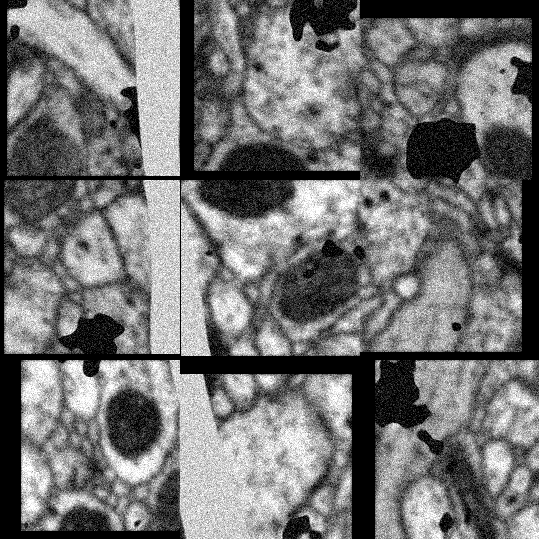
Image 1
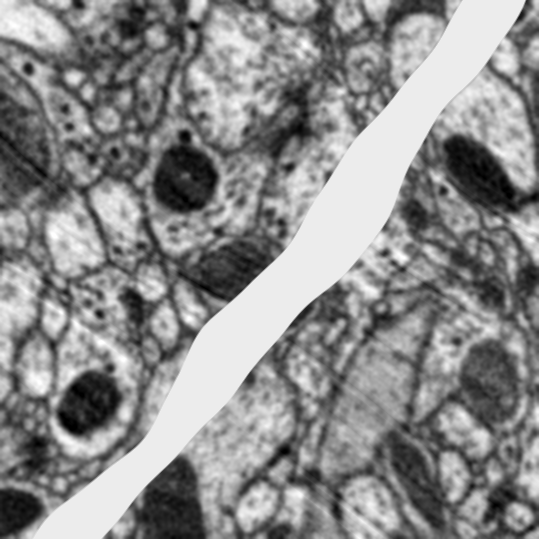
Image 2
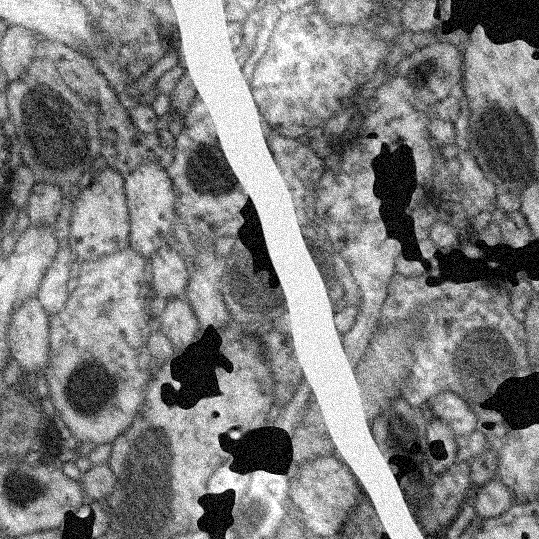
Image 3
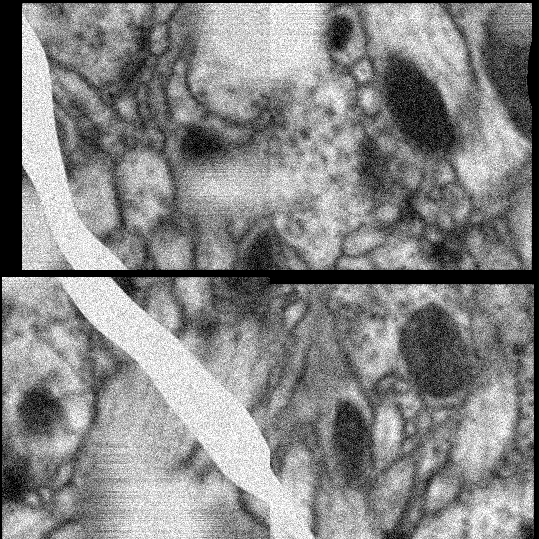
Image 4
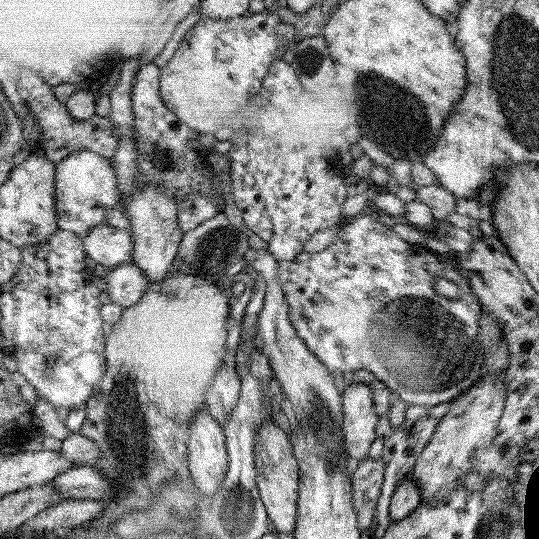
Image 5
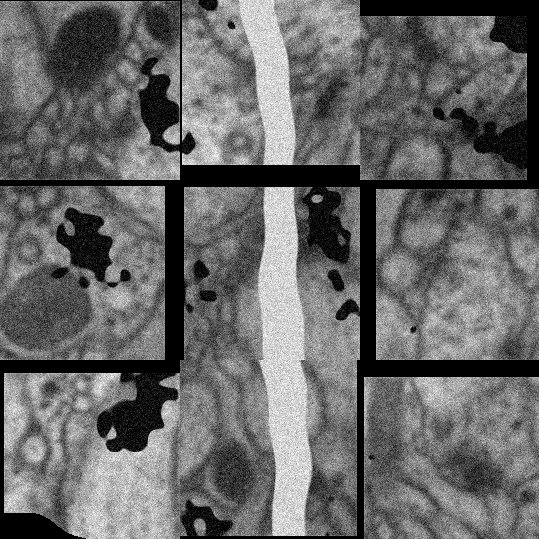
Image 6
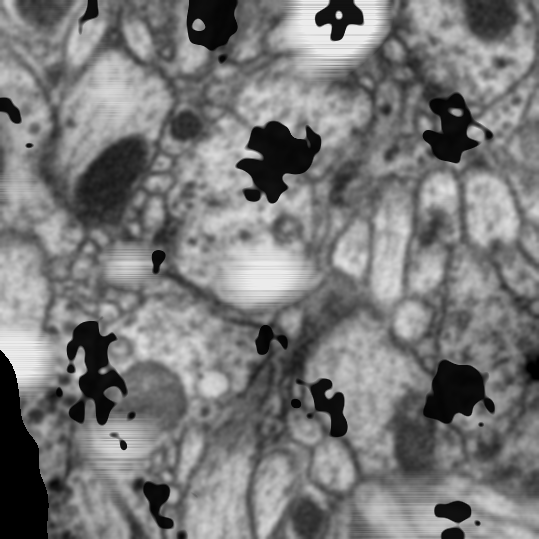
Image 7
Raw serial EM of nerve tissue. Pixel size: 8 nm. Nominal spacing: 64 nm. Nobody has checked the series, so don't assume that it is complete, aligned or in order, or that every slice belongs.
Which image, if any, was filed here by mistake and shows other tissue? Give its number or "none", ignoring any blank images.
none

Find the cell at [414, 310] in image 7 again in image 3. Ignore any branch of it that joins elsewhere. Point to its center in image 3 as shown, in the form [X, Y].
[180, 323]

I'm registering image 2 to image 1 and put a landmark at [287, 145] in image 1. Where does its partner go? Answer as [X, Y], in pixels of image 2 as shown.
[209, 151]

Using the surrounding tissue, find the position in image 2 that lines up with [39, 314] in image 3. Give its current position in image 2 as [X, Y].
[44, 333]

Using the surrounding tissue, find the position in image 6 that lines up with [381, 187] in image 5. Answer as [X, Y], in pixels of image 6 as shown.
[83, 136]

